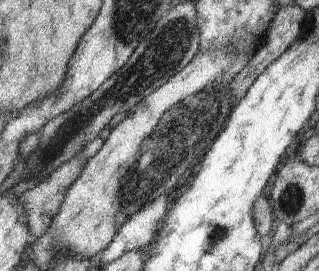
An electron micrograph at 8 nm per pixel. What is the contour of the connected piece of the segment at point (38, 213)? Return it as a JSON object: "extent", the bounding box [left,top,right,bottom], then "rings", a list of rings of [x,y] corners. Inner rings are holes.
{"extent":[18,153,87,237],"rings":[[[81,153],[67,160],[32,190],[18,196],[25,208],[27,226],[36,237],[43,236],[57,216],[67,190],[81,176],[87,159]]]}

